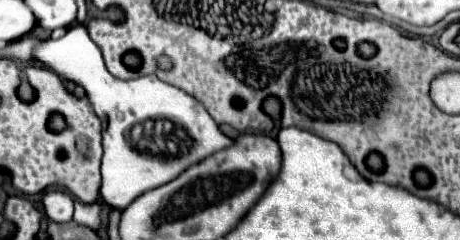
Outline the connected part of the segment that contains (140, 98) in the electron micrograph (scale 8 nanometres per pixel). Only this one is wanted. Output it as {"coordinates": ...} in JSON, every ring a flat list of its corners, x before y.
{"coordinates":[[83,24,71,27,57,41,43,41,35,47,33,57,63,79,81,85,101,121,107,115,102,131,101,199,111,209,123,211,145,191,173,181,193,163,231,145,207,109,185,91,157,79,157,75,127,81,113,77]]}

